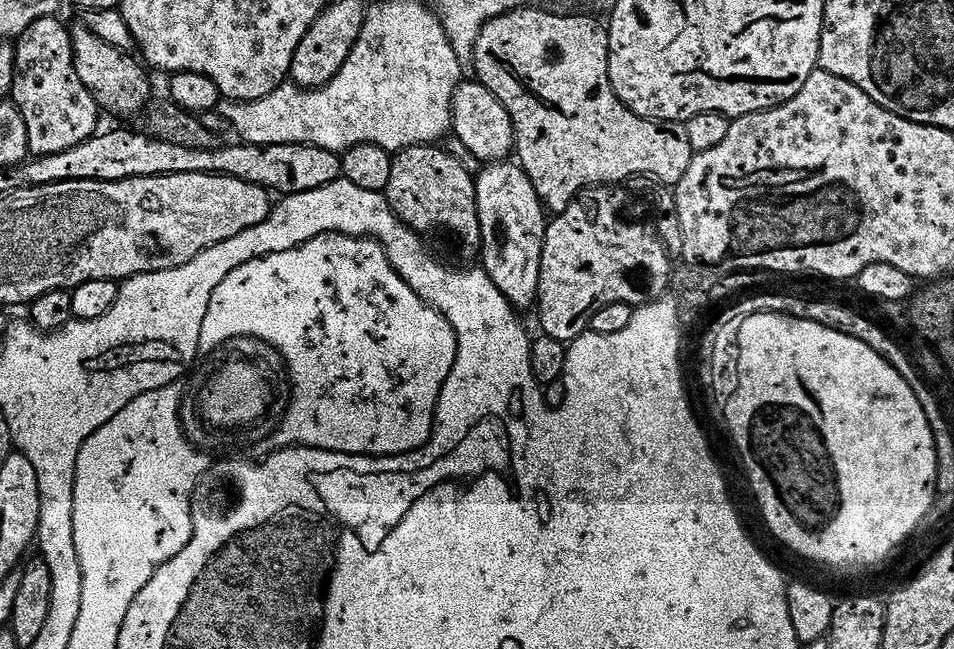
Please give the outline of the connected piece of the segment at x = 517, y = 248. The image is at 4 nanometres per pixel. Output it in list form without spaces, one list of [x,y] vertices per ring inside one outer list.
[[[511,159],[488,162],[475,177],[476,210],[480,217],[482,268],[488,273],[497,290],[517,310],[537,303],[541,285],[541,260],[546,235],[546,209],[534,190],[534,182],[526,170]]]

